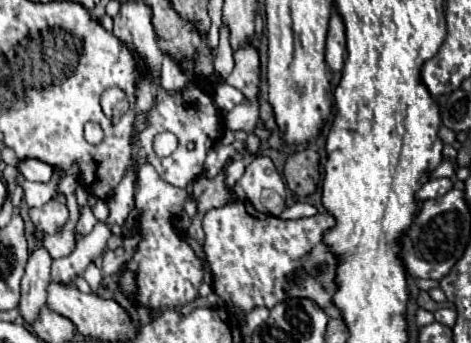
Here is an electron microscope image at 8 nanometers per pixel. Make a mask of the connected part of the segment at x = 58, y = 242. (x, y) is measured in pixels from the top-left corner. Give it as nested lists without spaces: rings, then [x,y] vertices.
[[[68,195],[68,209],[70,209],[70,219],[68,223],[60,229],[60,233],[56,235],[42,235],[38,231],[34,231],[34,239],[42,241],[44,249],[50,253],[52,259],[58,259],[58,257],[66,257],[74,251],[74,243],[76,243],[76,223],[78,223],[78,203],[76,201],[76,195]]]

